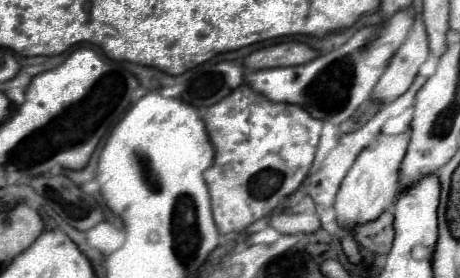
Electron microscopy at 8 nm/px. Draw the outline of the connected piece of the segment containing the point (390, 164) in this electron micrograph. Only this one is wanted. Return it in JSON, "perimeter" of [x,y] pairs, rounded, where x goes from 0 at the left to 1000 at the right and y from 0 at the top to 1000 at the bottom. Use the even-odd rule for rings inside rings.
{"perimeter":[[[891,457],[878,478],[865,486],[826,486],[817,529],[796,529],[778,572],[770,579],[770,594],[761,601],[761,615],[752,622],[739,687],[730,701],[730,730],[726,730],[726,759],[730,759],[730,788],[735,809],[743,824],[761,824],[770,817],[770,802],[800,802],[804,788],[817,788],[830,759],[848,752],[861,701],[865,701],[865,644],[870,644],[870,594],[874,572],[883,558],[883,529],[891,514]]]}

